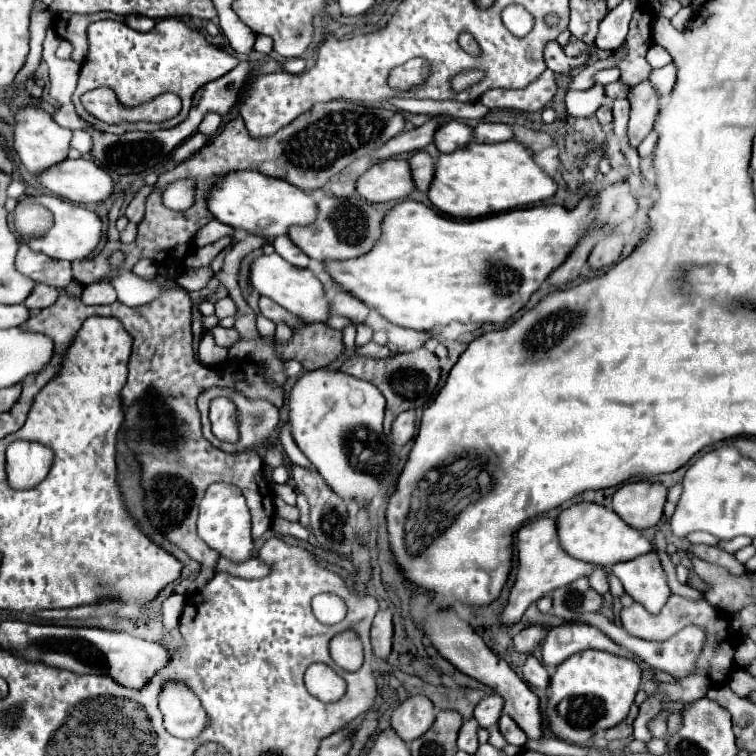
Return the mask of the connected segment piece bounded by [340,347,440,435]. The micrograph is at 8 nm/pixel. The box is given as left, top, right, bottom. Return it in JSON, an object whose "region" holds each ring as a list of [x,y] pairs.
{"region":[[[422,347],[414,353],[402,353],[402,355],[396,355],[396,357],[390,357],[390,361],[380,361],[380,359],[370,359],[370,357],[350,357],[348,361],[342,363],[340,371],[348,373],[352,377],[374,383],[380,389],[380,393],[386,397],[386,419],[384,419],[386,435],[390,435],[392,421],[402,411],[412,409],[412,405],[420,403],[420,399],[422,399],[422,403],[424,401],[428,403],[428,395],[432,399],[436,385],[438,385],[438,379],[440,379],[438,357],[426,347]]]}

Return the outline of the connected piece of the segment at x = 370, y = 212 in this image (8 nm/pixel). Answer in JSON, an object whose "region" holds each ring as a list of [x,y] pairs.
{"region":[[[324,197],[318,201],[318,219],[310,225],[294,225],[288,229],[290,241],[300,247],[308,257],[324,263],[326,259],[352,259],[356,255],[364,255],[374,245],[374,239],[380,235],[380,223],[384,219],[384,211],[378,211],[374,205],[366,203],[360,197],[338,199]]]}

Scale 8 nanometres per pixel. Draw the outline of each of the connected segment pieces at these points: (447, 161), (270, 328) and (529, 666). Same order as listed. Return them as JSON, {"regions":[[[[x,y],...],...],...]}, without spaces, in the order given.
{"regions":[[[[518,141],[468,143],[454,153],[442,153],[434,163],[434,179],[428,189],[432,205],[458,219],[478,219],[520,205],[532,205],[556,193],[556,183],[534,163],[528,149]]],[[[259,315],[257,317],[257,330],[262,337],[274,336],[276,324],[266,319],[264,316]]],[[[524,663],[522,667],[524,681],[536,689],[546,689],[548,687],[548,671],[542,667],[542,663]]]]}

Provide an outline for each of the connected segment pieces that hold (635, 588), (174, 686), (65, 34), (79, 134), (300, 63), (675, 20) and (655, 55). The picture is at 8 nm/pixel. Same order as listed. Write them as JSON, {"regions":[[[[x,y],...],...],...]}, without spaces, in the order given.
{"regions":[[[[654,551],[614,565],[612,573],[620,579],[624,591],[636,603],[642,603],[650,613],[658,613],[672,595],[666,573]]],[[[175,680],[165,683],[159,707],[164,715],[166,731],[180,739],[198,737],[210,721],[199,698],[184,684]]],[[[94,13],[94,15],[66,15],[66,25],[62,25],[62,17],[58,17],[56,33],[58,37],[66,39],[72,43],[72,59],[78,63],[83,63],[88,53],[87,29],[90,23],[106,19],[106,13]]],[[[72,131],[72,141],[70,145],[74,149],[78,149],[82,155],[88,155],[90,153],[90,145],[92,145],[92,139],[86,131]]],[[[286,59],[286,61],[282,61],[280,63],[280,67],[282,67],[282,71],[286,71],[286,73],[304,73],[306,71],[306,63],[304,63],[304,59]]],[[[682,7],[678,13],[671,18],[671,23],[678,29],[681,30],[686,26],[686,23],[690,21],[693,15],[691,7]]],[[[654,43],[650,45],[650,49],[646,53],[646,59],[648,59],[648,63],[652,67],[664,67],[664,65],[668,65],[672,61],[670,55],[668,55],[668,51],[664,51],[664,47],[658,47]]]]}

